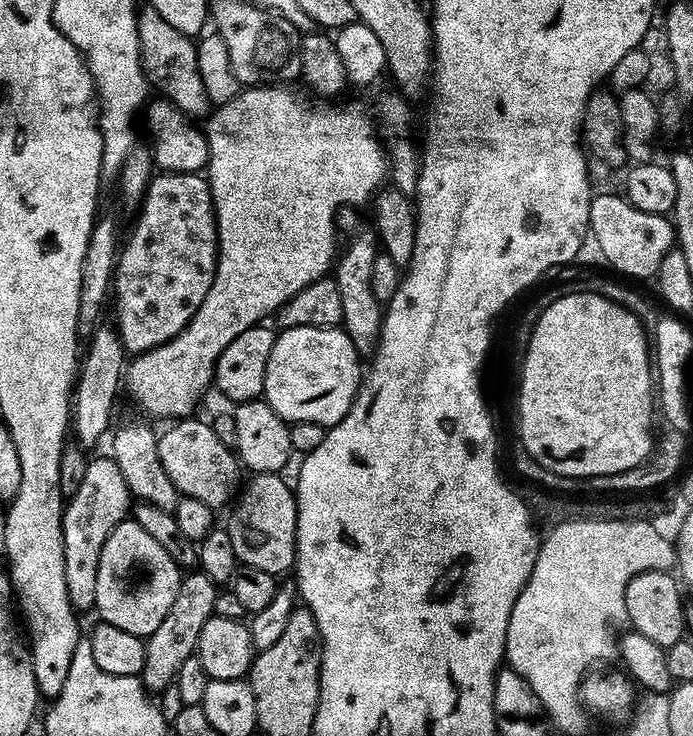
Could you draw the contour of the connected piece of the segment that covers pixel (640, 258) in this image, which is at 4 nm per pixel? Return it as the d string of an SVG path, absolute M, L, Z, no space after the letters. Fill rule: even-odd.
M612 192L593 195L588 226L591 239L596 239L596 248L604 255L605 262L614 271L636 280L651 281L662 258L674 248L674 229L668 216L646 214L646 210L638 210L617 193L616 196Z

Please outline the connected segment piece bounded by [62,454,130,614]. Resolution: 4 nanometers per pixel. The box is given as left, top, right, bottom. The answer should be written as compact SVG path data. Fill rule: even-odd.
M104 454L97 460L89 459L77 492L67 497L64 505L62 538L66 558L66 590L77 613L95 609L98 594L98 558L102 546L112 531L130 512L130 493L111 455Z

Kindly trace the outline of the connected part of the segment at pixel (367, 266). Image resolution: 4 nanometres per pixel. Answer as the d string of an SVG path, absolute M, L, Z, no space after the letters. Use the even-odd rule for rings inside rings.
M341 210L336 214L336 227L352 241L339 249L334 261L334 279L338 286L338 295L342 301L342 318L340 324L345 334L354 342L361 357L371 357L380 341L380 327L384 321L382 301L374 290L374 266L378 255L378 241L375 227L367 219L355 216L355 211ZM336 272L336 273L335 273Z

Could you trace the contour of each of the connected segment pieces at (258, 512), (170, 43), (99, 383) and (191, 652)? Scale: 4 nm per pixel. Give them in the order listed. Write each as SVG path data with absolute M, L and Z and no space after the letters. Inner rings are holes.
M255 473L239 493L237 502L233 507L230 522L227 523L230 542L233 543L237 561L241 565L250 565L258 570L265 570L275 576L288 571L295 565L296 557L296 528L297 528L297 506L293 489L286 486L279 473Z
M144 6L136 13L138 26L138 42L144 73L148 75L149 85L160 91L159 95L168 103L182 110L193 118L207 117L213 111L212 95L206 90L206 82L202 82L202 74L198 74L196 46L193 37L182 34L170 26L158 14L158 10Z
M99 326L93 336L86 342L82 352L82 363L76 373L74 393L72 395L72 411L70 428L75 434L75 443L90 450L100 439L109 435L113 427L112 407L116 404L116 395L122 392L122 381L126 371L126 353L120 333L115 327ZM109 427L109 428L108 428Z
M189 571L181 579L178 594L174 594L174 602L170 605L166 618L162 618L158 630L154 630L146 638L144 646L146 662L139 677L149 693L159 694L173 687L178 670L182 670L182 662L196 655L202 626L206 626L206 622L213 616L217 593L218 585L210 578L206 578L206 574L202 571Z

